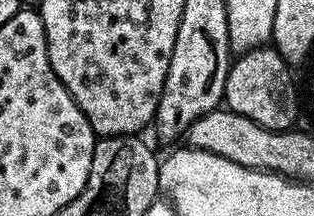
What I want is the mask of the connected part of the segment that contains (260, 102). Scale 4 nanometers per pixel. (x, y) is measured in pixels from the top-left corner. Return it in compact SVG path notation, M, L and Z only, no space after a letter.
M268 45L258 46L240 55L232 63L225 85L224 105L247 120L255 120L268 130L287 130L297 118L297 90L293 87L293 78L289 63L279 56L279 52Z

